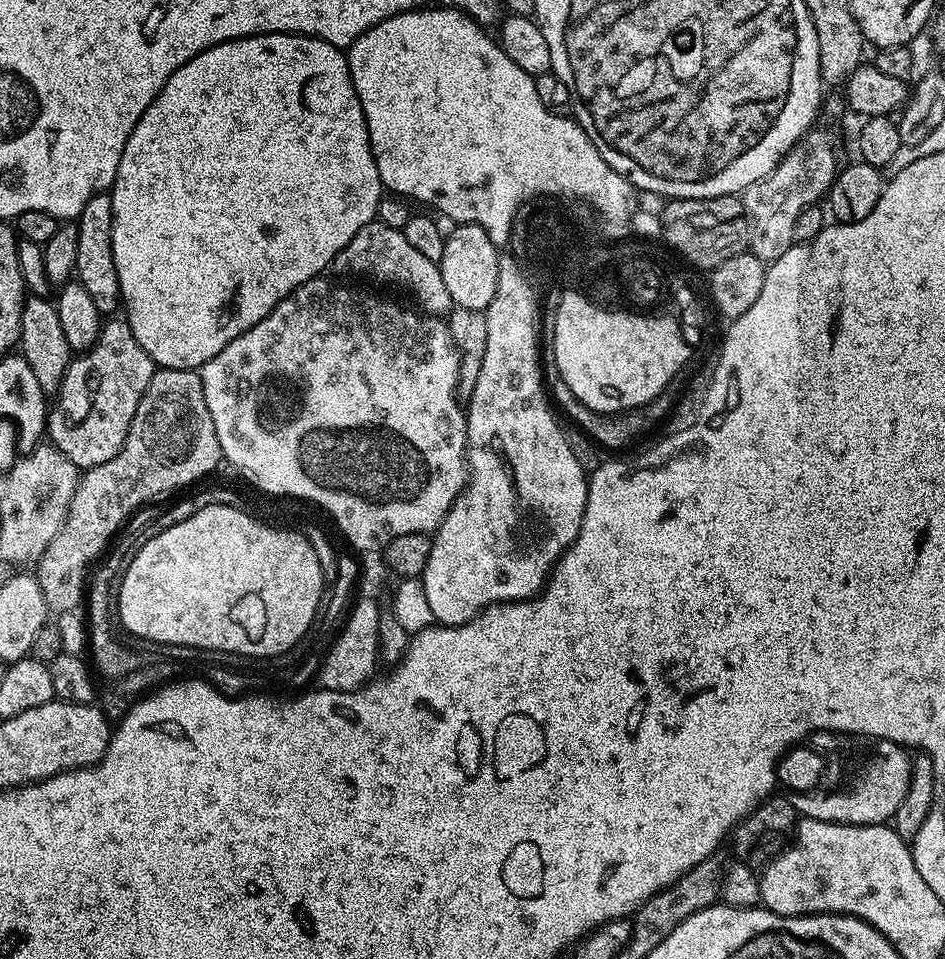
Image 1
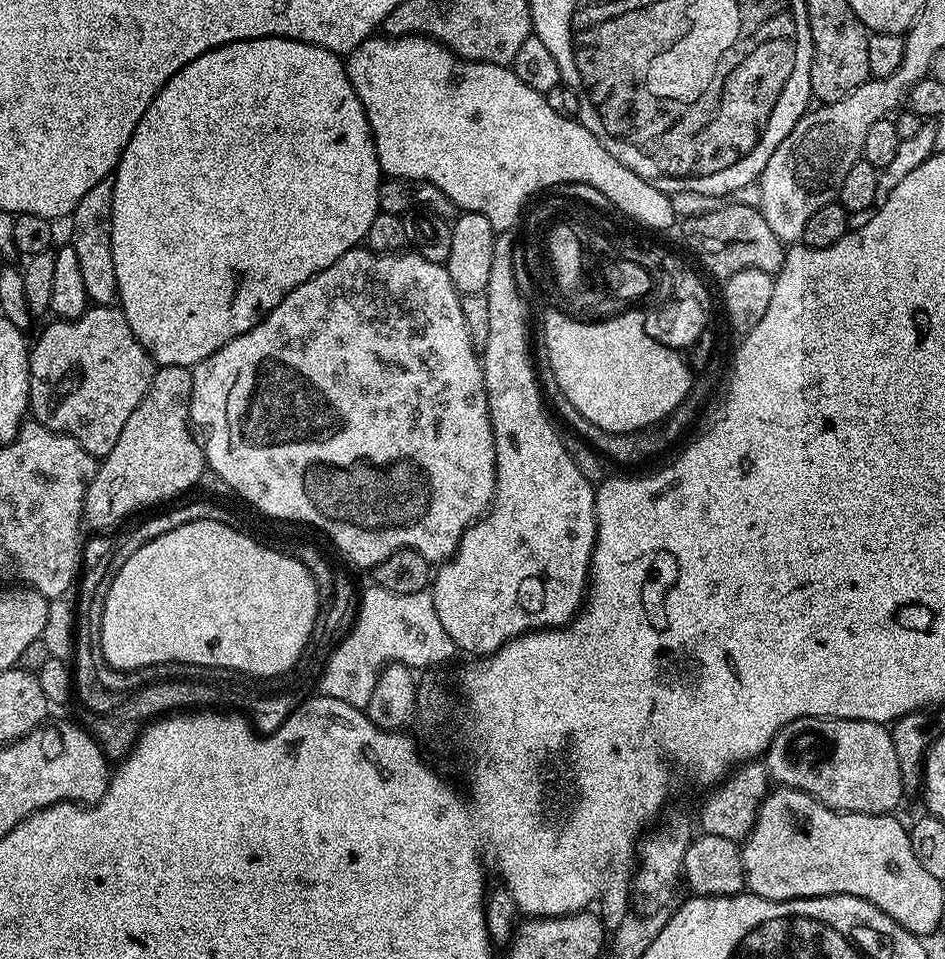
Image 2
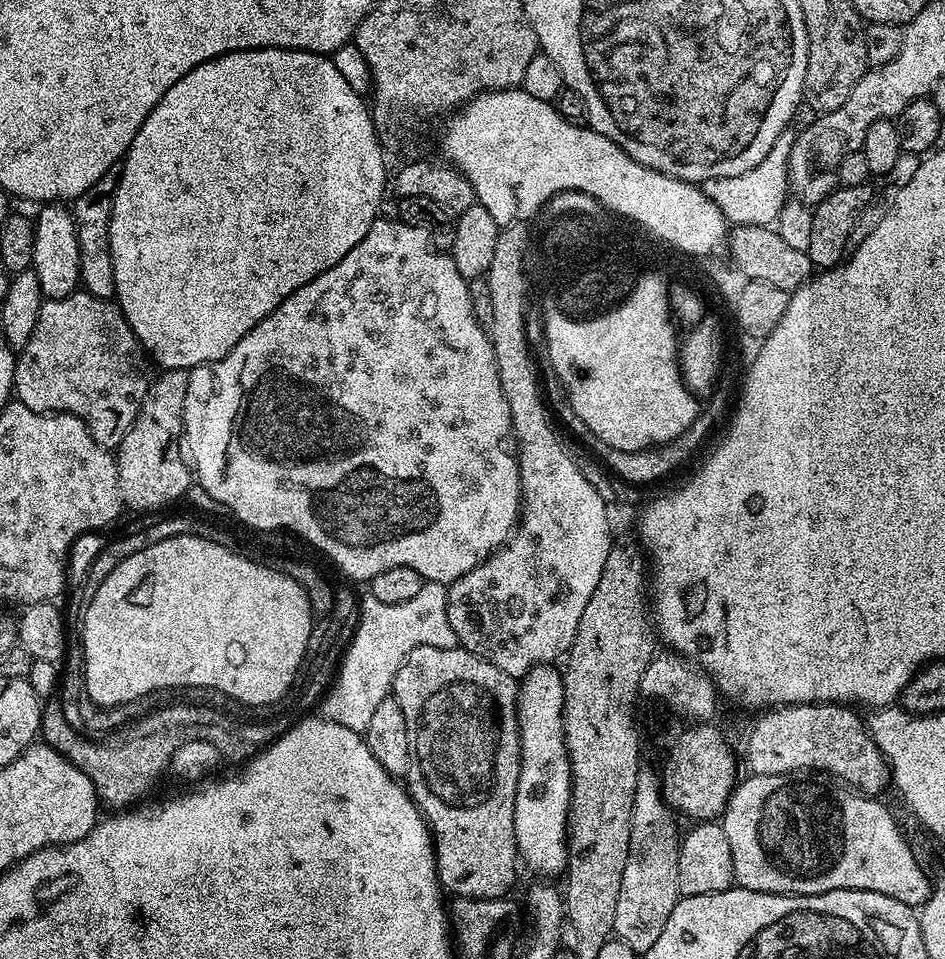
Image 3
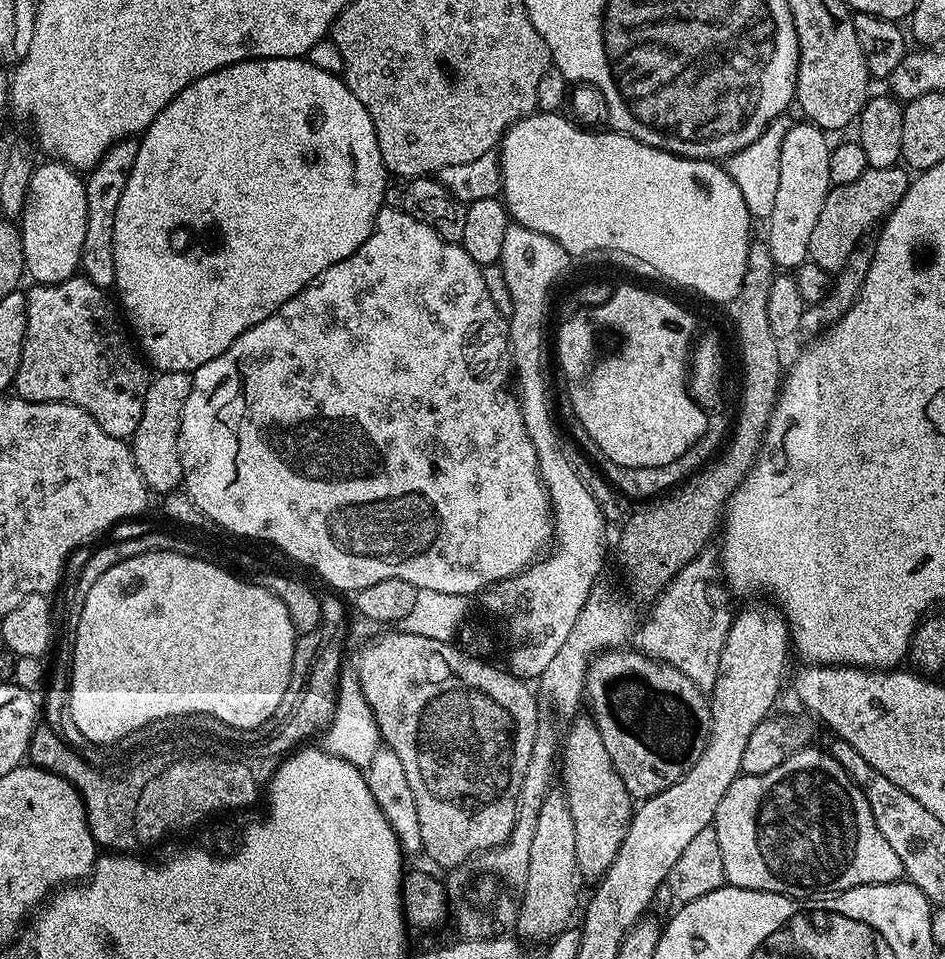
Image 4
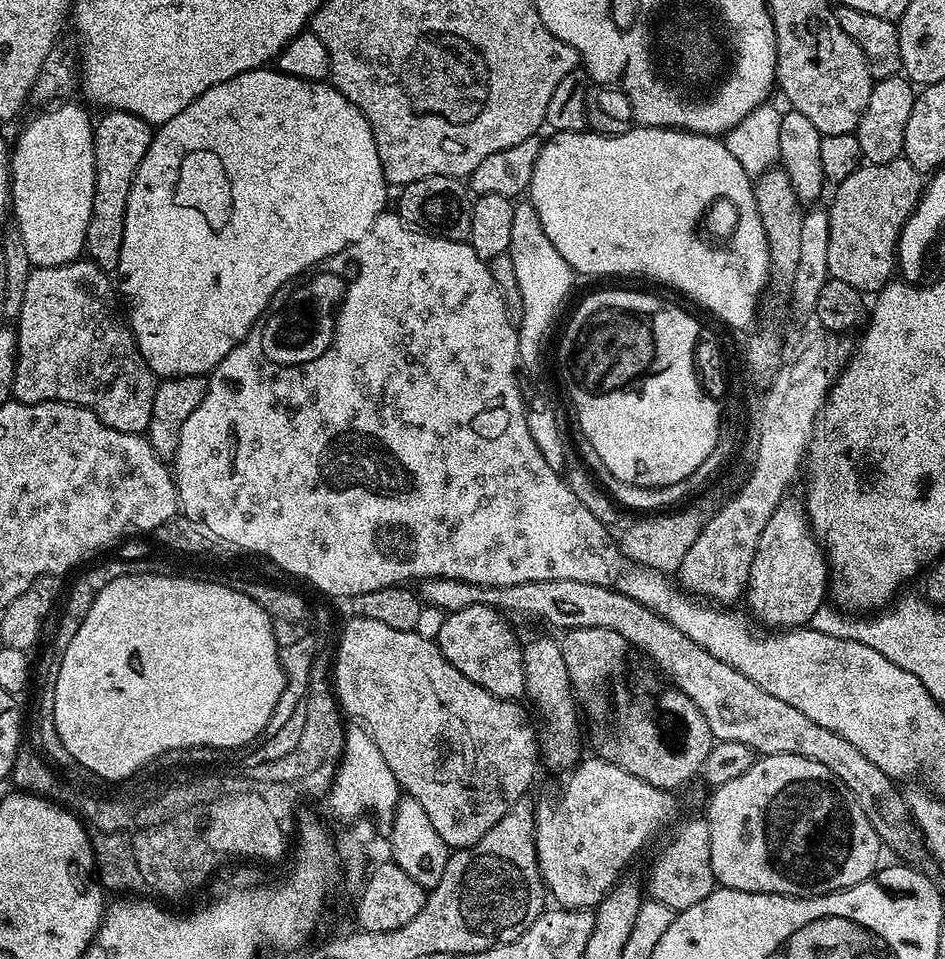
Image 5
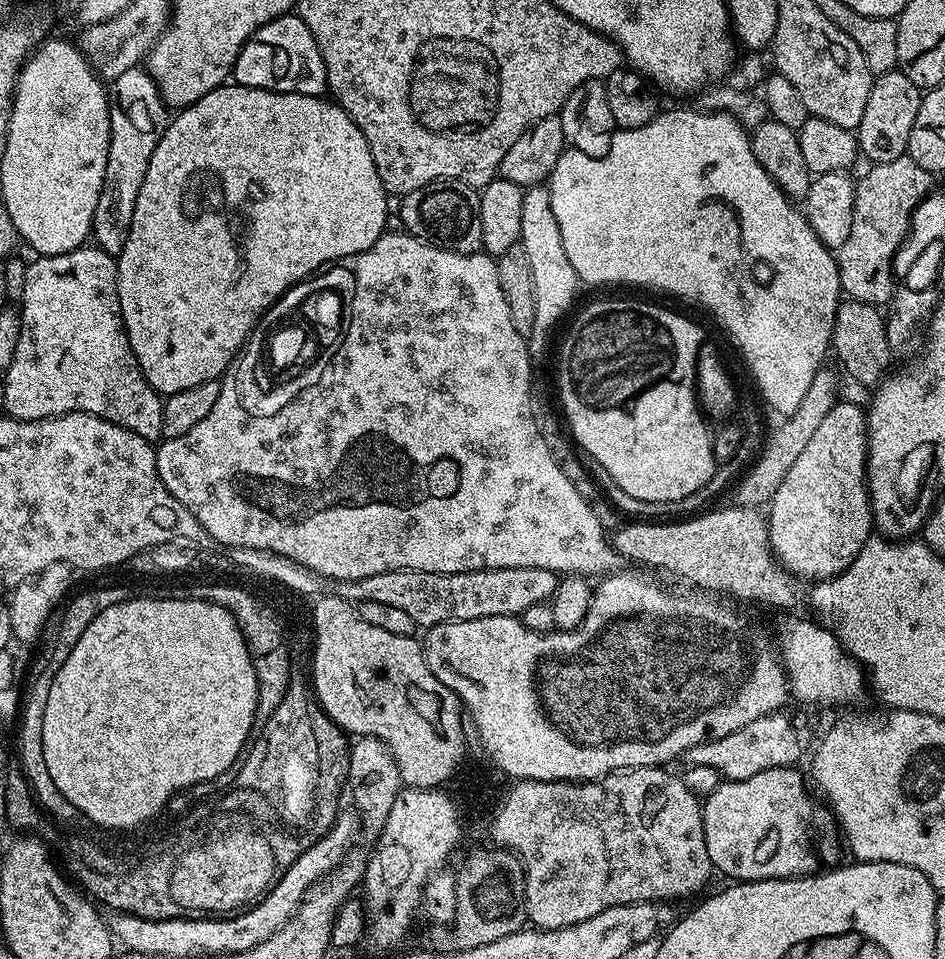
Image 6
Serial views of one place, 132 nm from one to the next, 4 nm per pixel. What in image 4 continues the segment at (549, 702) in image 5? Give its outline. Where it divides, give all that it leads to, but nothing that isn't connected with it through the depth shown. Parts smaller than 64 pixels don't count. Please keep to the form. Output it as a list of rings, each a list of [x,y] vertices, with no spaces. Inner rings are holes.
[[[560,790],[545,792],[542,810],[538,810],[538,826],[534,826],[534,839],[530,846],[530,870],[526,874],[526,886],[520,903],[520,913],[516,919],[515,935],[524,942],[527,940],[550,942],[558,933],[563,932],[573,923],[572,915],[575,912],[577,915],[581,907],[580,884],[582,885],[582,877],[576,865],[574,850],[574,818],[570,818],[568,799]]]

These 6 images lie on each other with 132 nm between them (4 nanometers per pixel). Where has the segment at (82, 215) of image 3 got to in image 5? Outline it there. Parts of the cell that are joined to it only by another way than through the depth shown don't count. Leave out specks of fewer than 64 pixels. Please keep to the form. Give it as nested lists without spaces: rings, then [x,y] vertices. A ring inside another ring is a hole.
[[[108,110],[101,120],[95,121],[94,162],[96,163],[96,181],[94,182],[94,206],[90,214],[90,226],[86,226],[84,252],[87,259],[96,263],[103,272],[115,273],[122,258],[122,230],[126,230],[126,198],[130,198],[130,186],[134,186],[134,174],[150,150],[154,135],[153,125],[138,114],[126,110]]]

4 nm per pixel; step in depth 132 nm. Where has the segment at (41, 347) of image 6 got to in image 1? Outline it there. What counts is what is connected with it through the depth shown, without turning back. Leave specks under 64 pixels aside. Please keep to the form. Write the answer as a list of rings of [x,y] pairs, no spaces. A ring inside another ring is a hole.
[[[119,319],[112,320],[109,324],[107,321],[101,327],[91,350],[73,355],[60,388],[54,393],[53,400],[56,401],[51,401],[48,409],[47,439],[53,448],[66,454],[66,458],[70,458],[70,462],[74,462],[74,466],[81,470],[102,466],[102,462],[110,462],[110,458],[122,450],[142,394],[146,394],[146,386],[150,386],[150,378],[158,367],[150,354],[138,346],[138,338],[134,338],[134,330],[130,330],[127,319]]]

